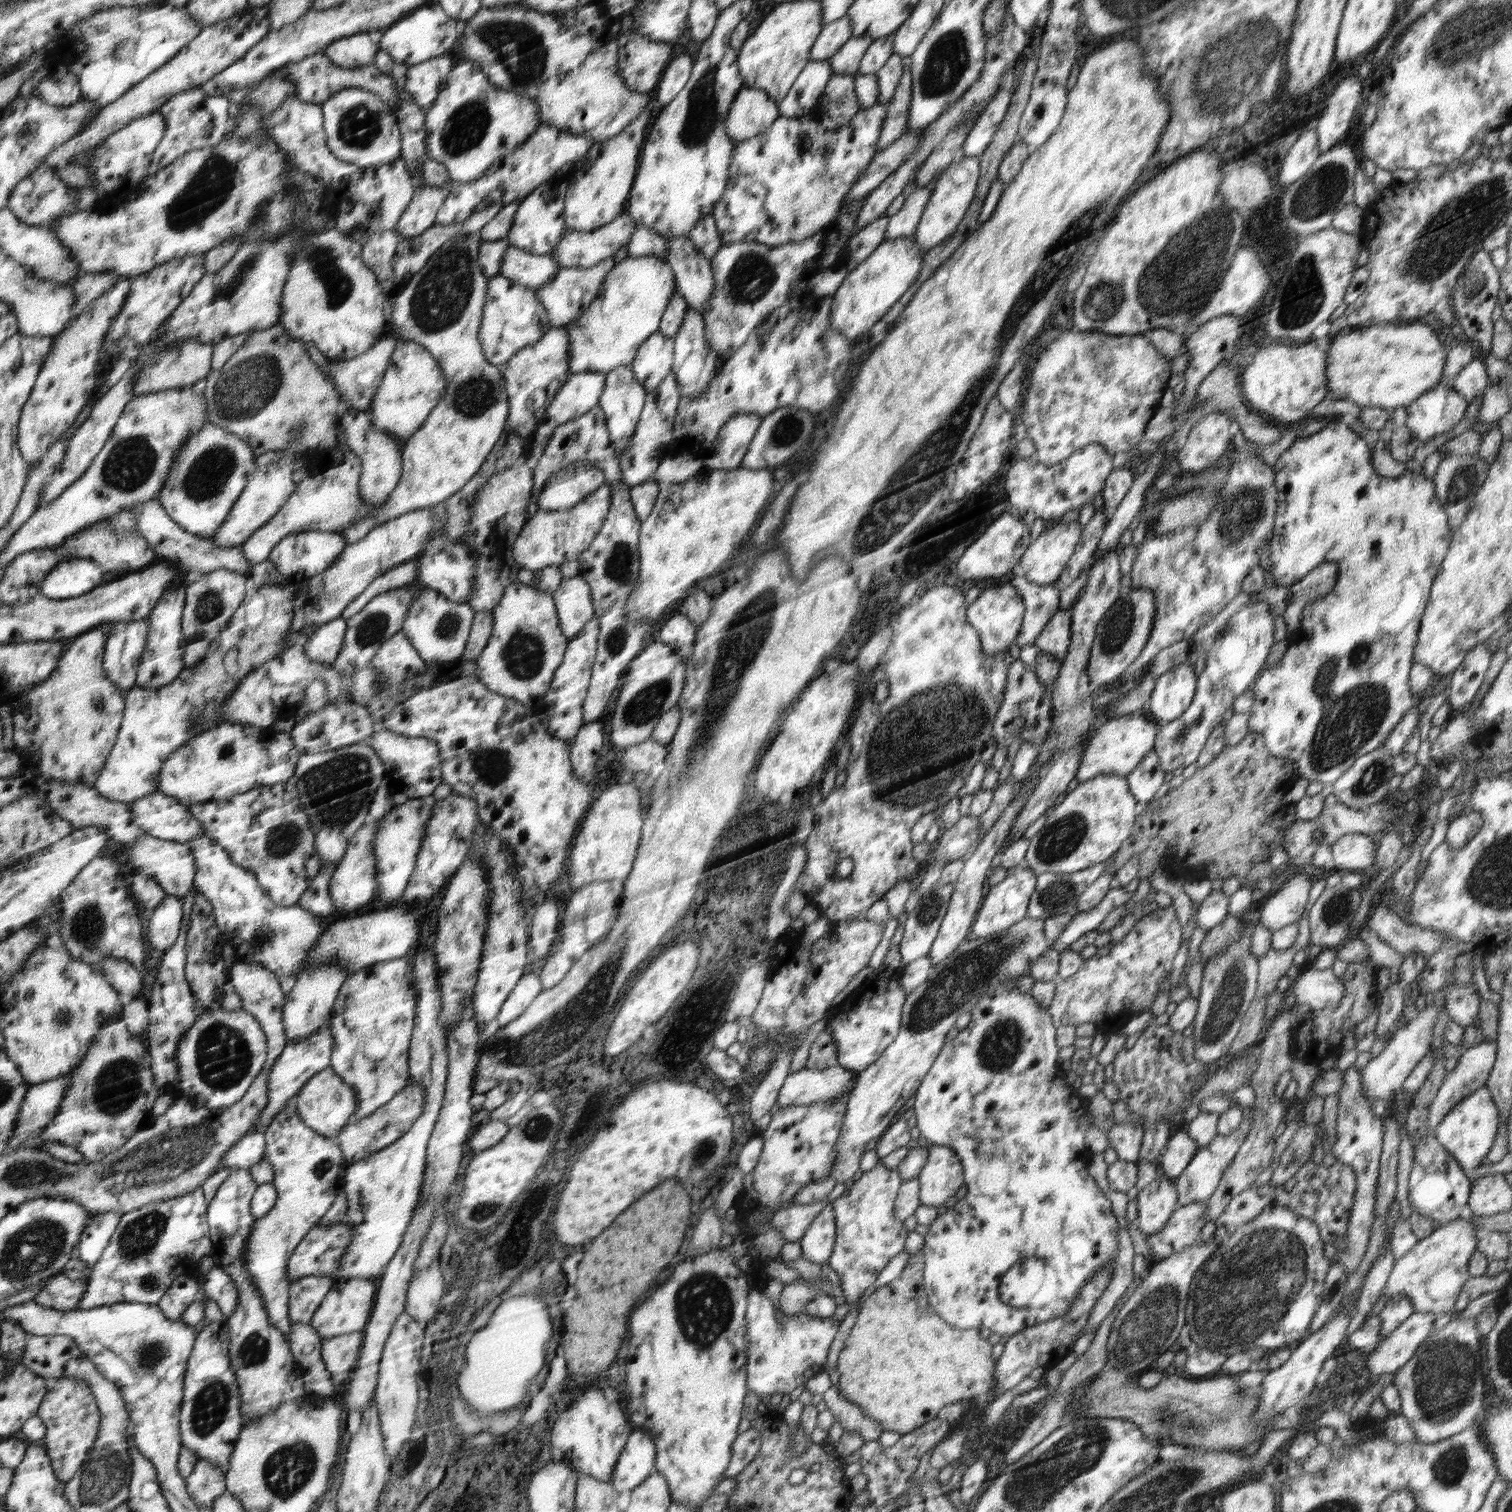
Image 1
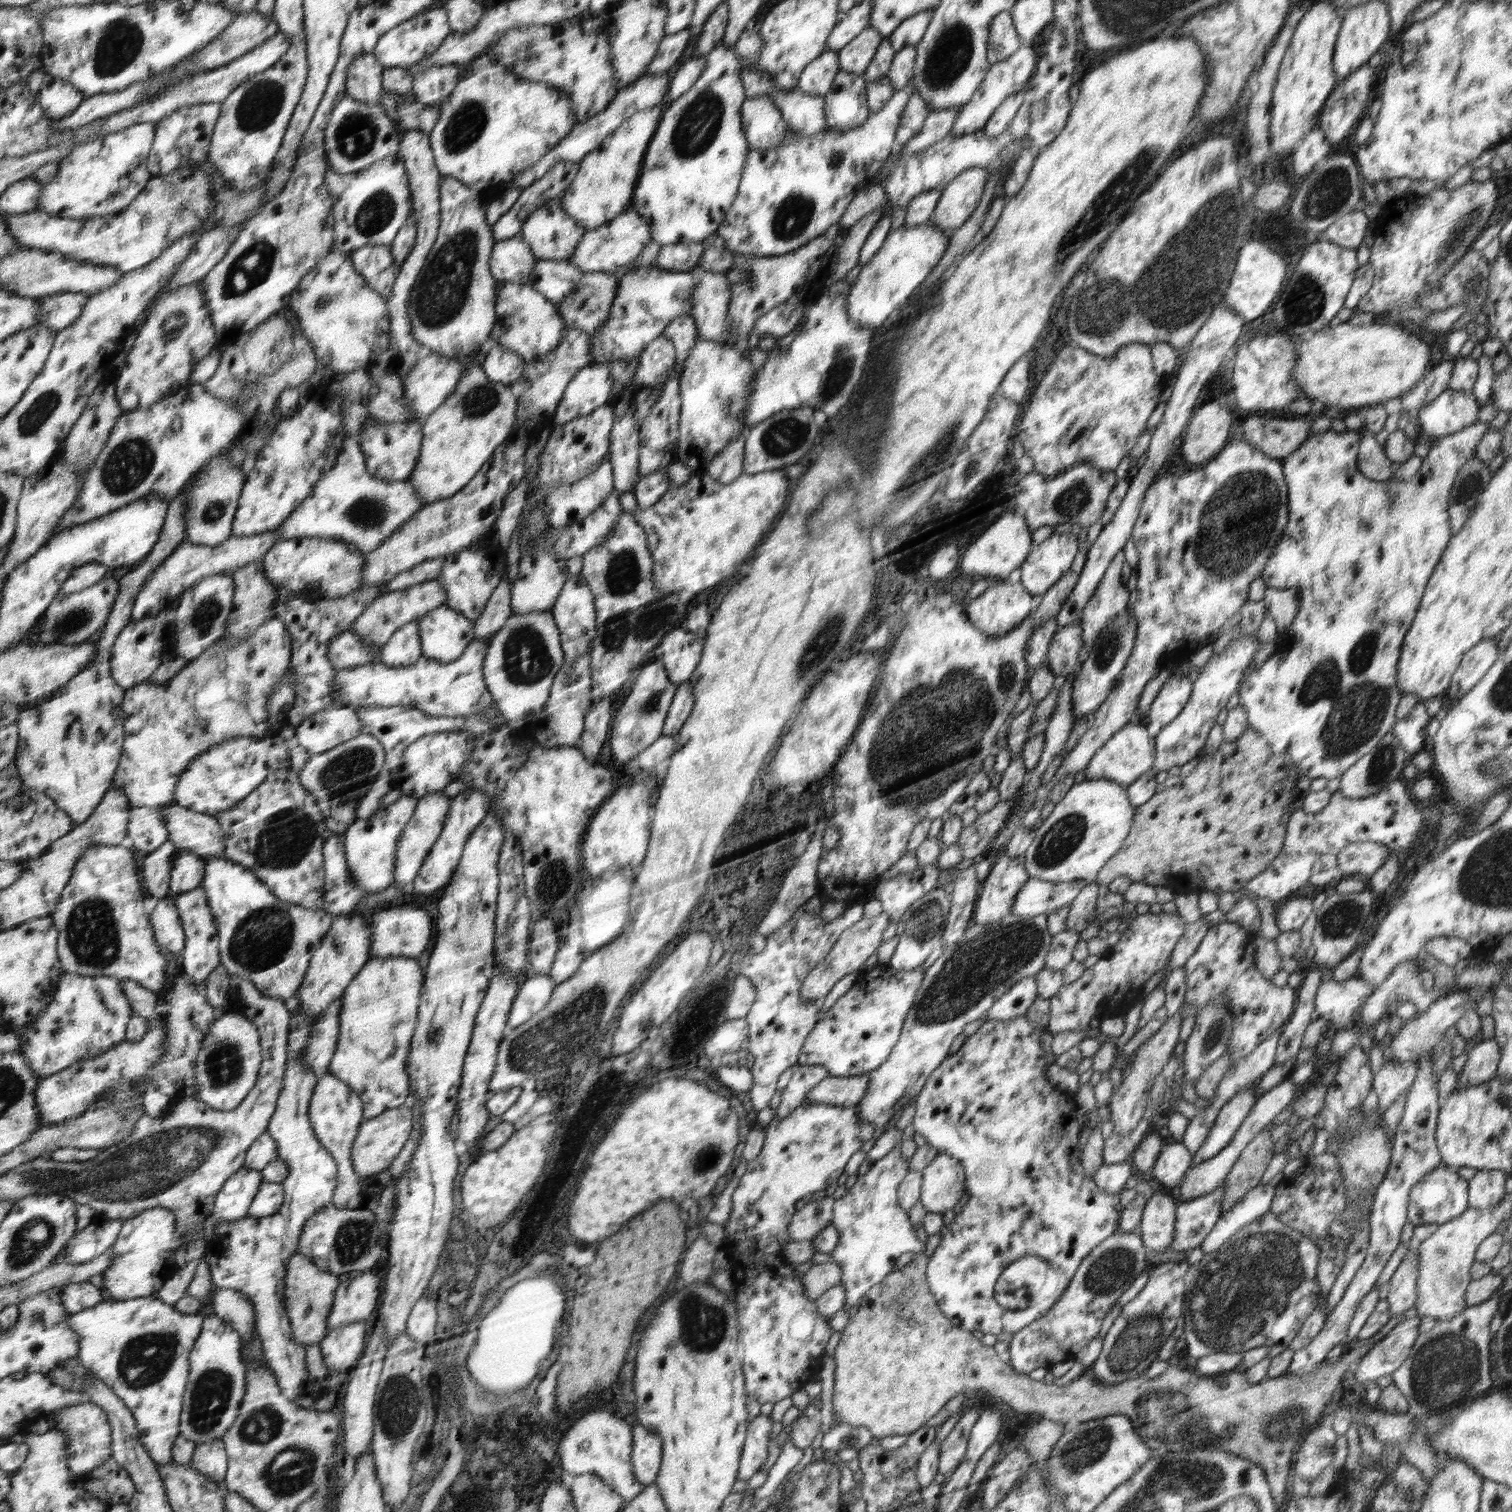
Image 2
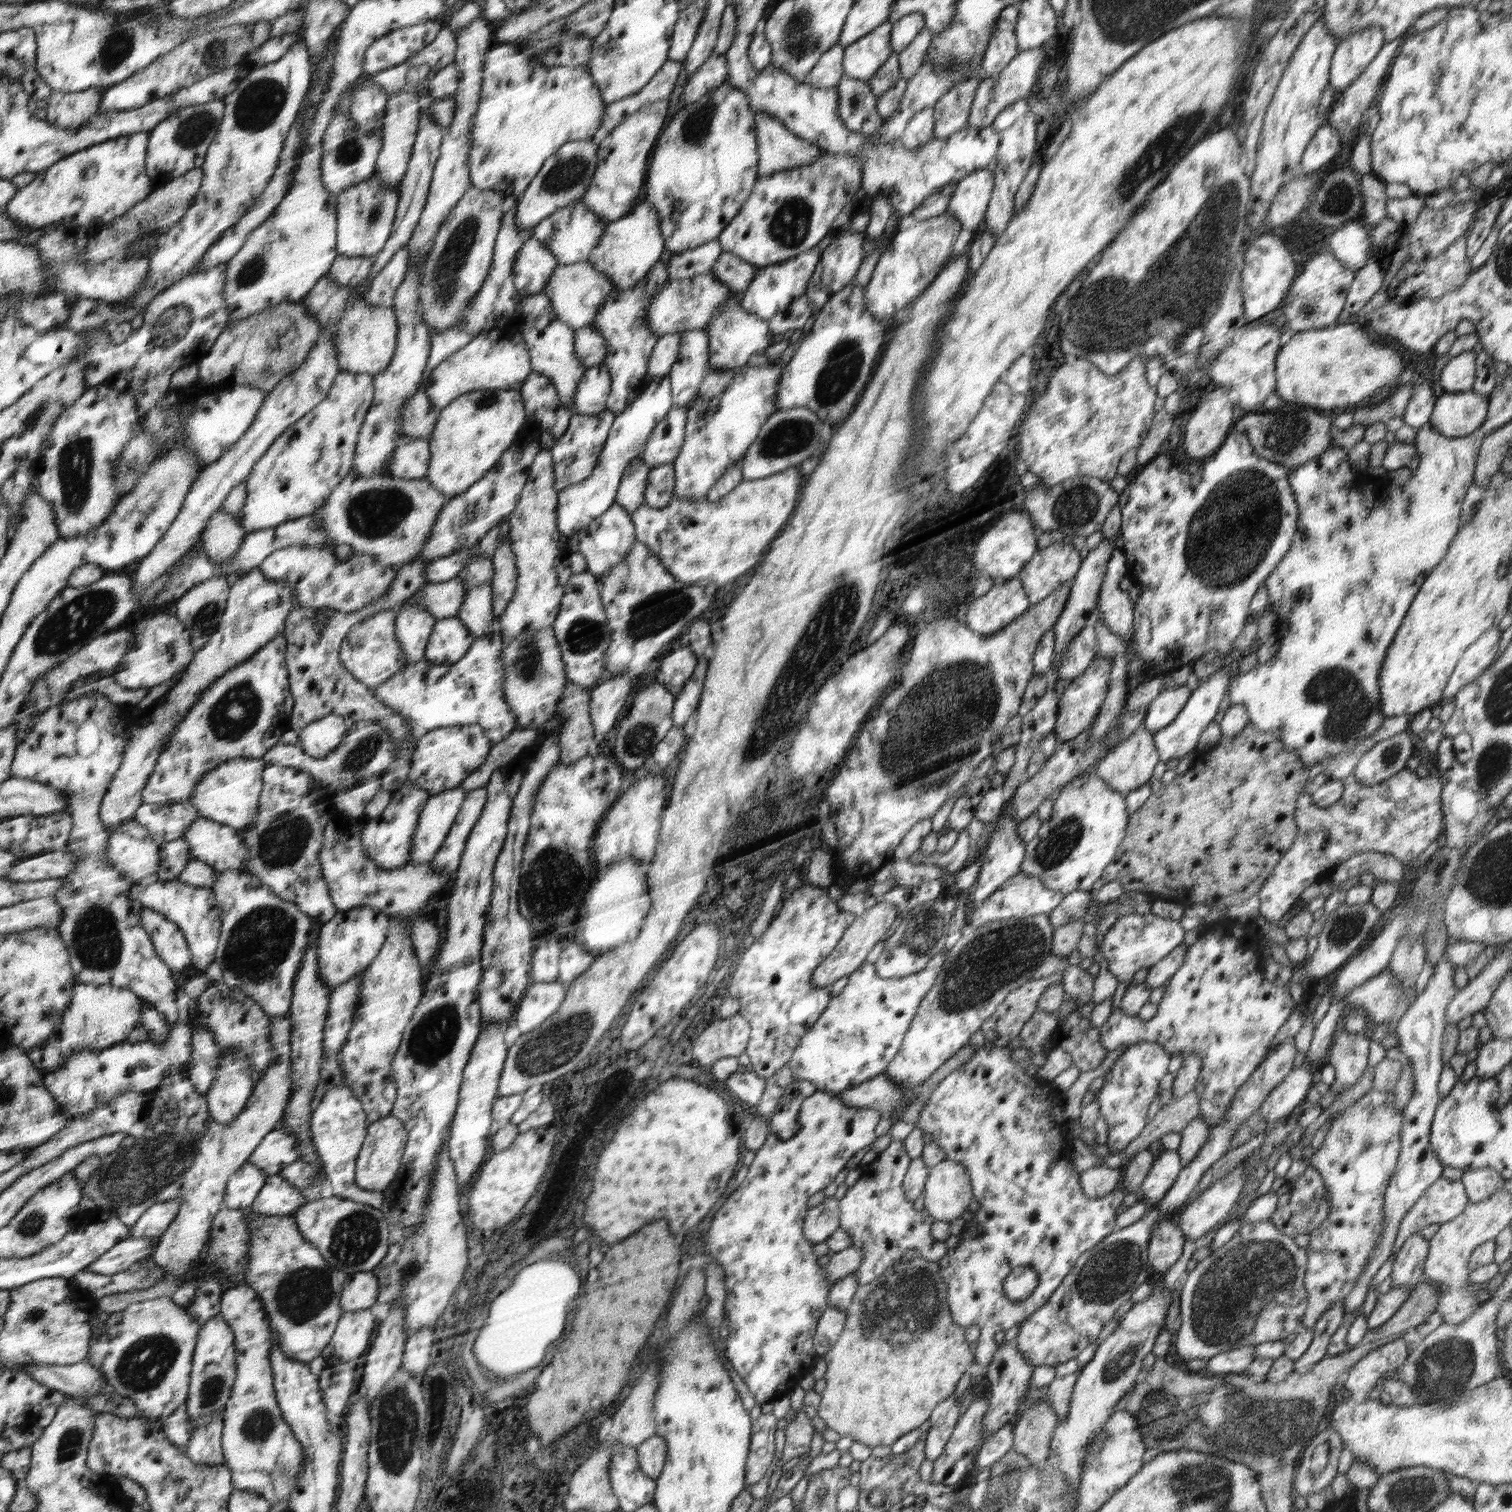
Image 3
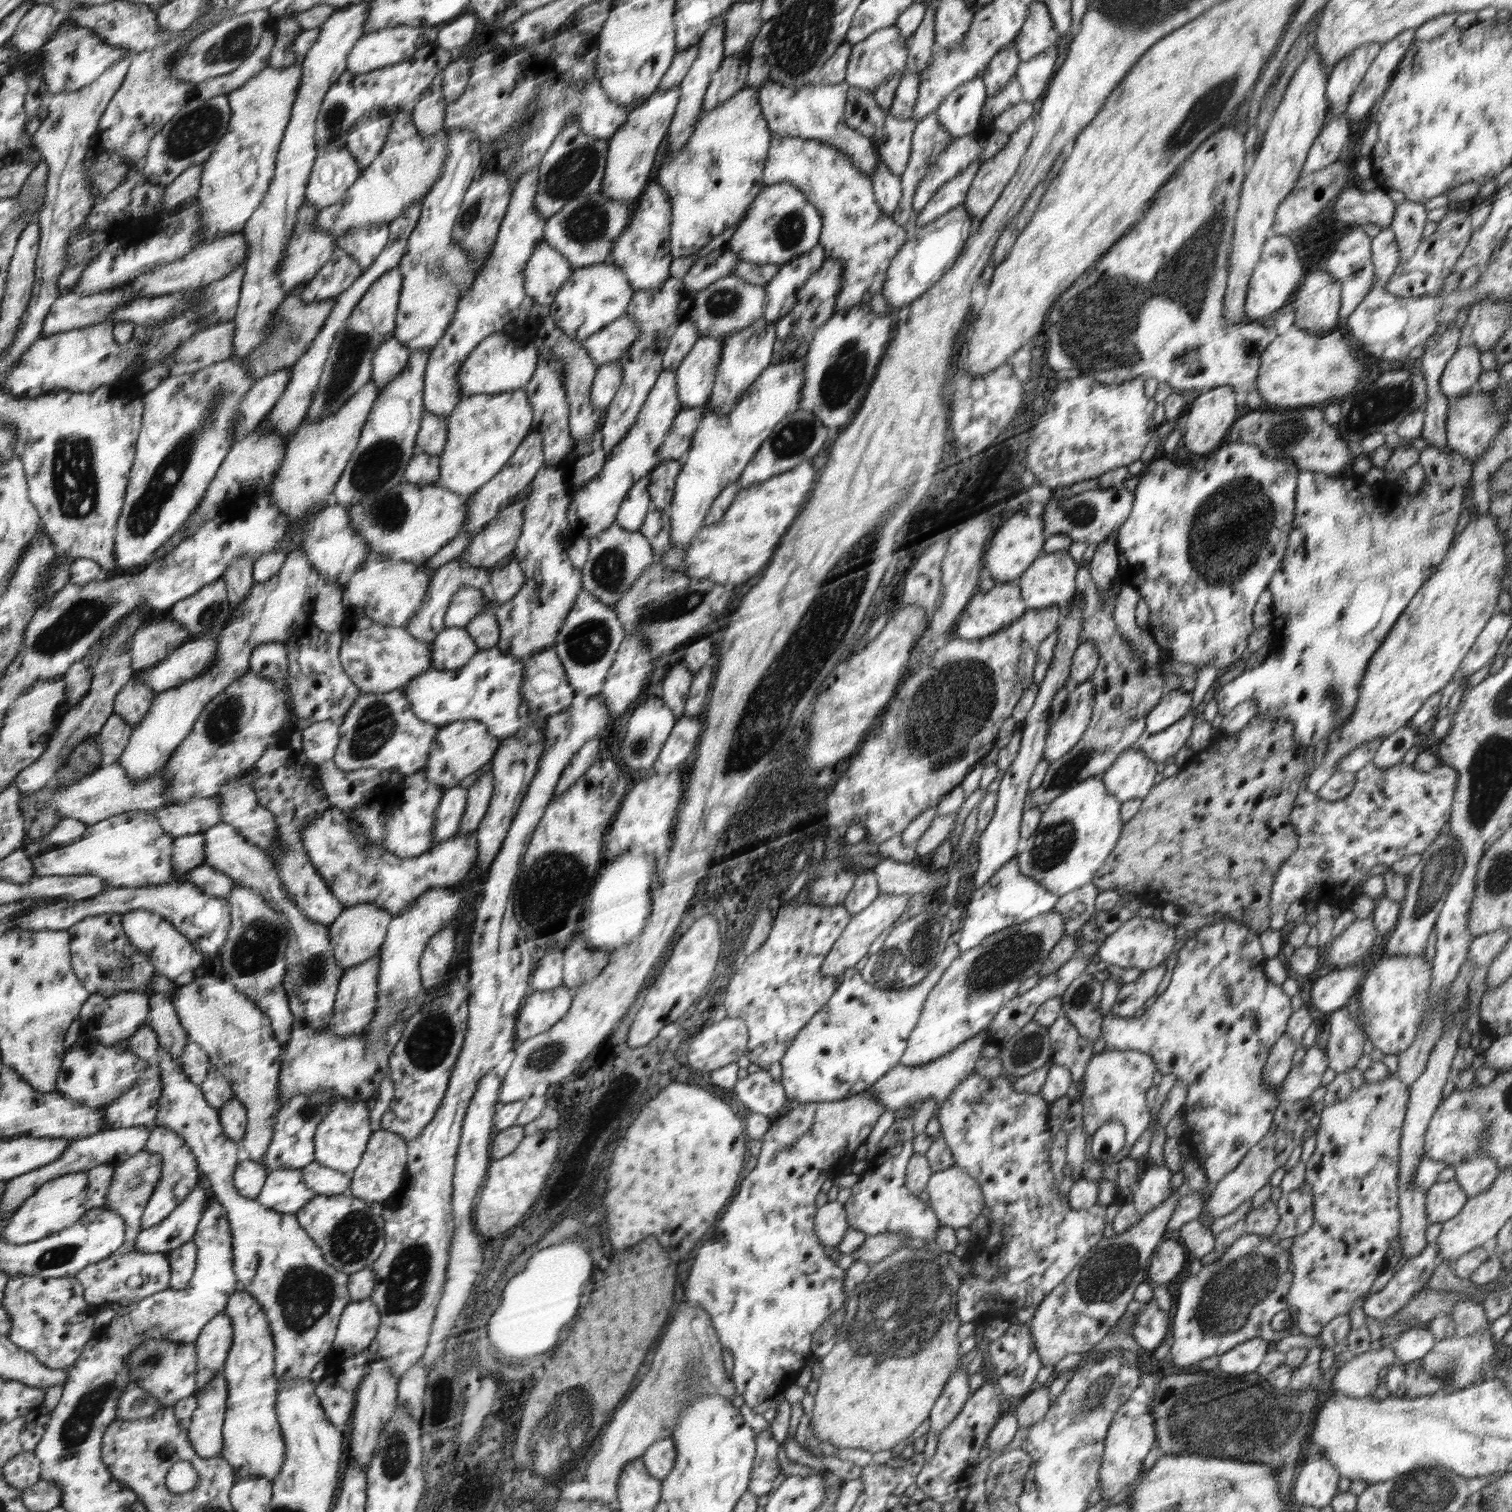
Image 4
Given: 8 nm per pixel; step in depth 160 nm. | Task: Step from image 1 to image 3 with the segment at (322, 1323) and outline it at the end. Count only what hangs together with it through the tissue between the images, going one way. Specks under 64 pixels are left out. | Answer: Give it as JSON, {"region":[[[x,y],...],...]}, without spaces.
{"region":[[[372,1271],[347,1275],[341,1297],[342,1312],[364,1310],[376,1304],[377,1278]]]}

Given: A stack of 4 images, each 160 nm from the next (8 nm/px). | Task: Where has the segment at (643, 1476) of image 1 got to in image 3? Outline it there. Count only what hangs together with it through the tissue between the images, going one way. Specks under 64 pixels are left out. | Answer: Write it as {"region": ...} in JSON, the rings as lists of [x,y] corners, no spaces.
{"region":[[[655,1434],[636,1447],[636,1451],[642,1472],[655,1480],[660,1477],[668,1458],[668,1444],[665,1439]]]}

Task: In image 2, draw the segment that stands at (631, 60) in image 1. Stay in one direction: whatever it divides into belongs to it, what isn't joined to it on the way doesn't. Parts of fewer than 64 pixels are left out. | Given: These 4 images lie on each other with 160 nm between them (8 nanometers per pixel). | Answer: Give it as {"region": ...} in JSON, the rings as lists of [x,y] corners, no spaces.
{"region":[[[689,29],[680,30],[676,34],[671,34],[670,38],[666,38],[666,42],[662,42],[662,54],[658,54],[658,58],[653,58],[652,63],[646,67],[646,71],[642,73],[640,79],[675,69],[690,38],[691,31]]]}

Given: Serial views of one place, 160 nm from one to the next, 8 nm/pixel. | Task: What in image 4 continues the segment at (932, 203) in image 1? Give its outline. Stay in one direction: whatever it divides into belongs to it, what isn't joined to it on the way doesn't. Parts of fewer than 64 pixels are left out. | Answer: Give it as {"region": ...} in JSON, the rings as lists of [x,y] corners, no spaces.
{"region":[[[1030,118],[1026,122],[1023,122],[1014,132],[1009,134],[1006,146],[998,154],[985,160],[980,165],[971,187],[967,192],[966,199],[963,202],[965,209],[971,214],[970,216],[974,218],[977,216],[984,217],[987,212],[990,212],[990,209],[995,205],[995,202],[1010,182],[1010,179],[1016,174],[1020,161],[1024,153],[1029,149],[1030,141],[1035,132],[1034,119]]]}

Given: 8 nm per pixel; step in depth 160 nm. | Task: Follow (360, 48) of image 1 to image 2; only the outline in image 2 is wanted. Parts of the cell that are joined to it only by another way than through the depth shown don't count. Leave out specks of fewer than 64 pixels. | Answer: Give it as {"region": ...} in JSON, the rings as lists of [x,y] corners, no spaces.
{"region":[[[373,51],[355,58],[346,71],[347,93],[360,102],[379,104],[383,98],[384,70]]]}

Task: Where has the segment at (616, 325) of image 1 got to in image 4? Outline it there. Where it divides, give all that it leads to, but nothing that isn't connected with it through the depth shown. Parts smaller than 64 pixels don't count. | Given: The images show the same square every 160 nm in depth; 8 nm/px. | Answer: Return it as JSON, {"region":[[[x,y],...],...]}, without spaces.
{"region":[[[730,275],[709,284],[704,290],[685,291],[678,306],[678,318],[679,322],[692,321],[701,337],[722,338],[729,336],[731,332],[740,332],[743,328],[755,324],[763,317],[765,302],[765,287],[747,283],[739,276]]]}

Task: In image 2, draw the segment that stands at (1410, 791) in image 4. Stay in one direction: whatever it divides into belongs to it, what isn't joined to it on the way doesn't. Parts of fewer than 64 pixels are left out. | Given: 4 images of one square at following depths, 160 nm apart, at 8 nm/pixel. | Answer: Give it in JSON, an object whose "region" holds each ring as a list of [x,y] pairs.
{"region":[[[1400,778],[1391,782],[1384,790],[1376,794],[1362,798],[1348,798],[1338,789],[1331,793],[1330,802],[1319,813],[1308,814],[1302,809],[1294,811],[1287,824],[1287,835],[1284,839],[1281,852],[1271,862],[1271,865],[1258,876],[1246,883],[1243,894],[1257,896],[1260,899],[1270,899],[1270,903],[1286,902],[1287,898],[1292,898],[1301,887],[1309,885],[1310,870],[1314,862],[1322,854],[1338,854],[1346,845],[1354,842],[1378,842],[1387,846],[1392,852],[1410,848],[1417,842],[1416,838],[1420,828],[1425,824],[1423,810],[1411,797],[1406,787],[1406,779]]]}

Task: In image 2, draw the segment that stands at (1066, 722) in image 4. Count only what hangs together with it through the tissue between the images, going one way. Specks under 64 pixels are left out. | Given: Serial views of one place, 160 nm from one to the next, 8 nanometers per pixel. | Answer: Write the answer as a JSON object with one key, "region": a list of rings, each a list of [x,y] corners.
{"region":[[[1127,607],[1127,612],[1119,614],[1105,629],[1102,629],[1095,642],[1089,646],[1089,655],[1082,662],[1083,665],[1075,676],[1072,685],[1072,705],[1074,718],[1084,718],[1090,713],[1096,713],[1099,706],[1115,687],[1117,678],[1124,668],[1128,657],[1133,651],[1135,643],[1135,630],[1137,622],[1131,614],[1131,607]]]}

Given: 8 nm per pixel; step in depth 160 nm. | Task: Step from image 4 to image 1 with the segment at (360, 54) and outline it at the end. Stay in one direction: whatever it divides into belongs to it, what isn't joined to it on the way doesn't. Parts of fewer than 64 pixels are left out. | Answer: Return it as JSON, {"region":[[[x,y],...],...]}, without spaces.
{"region":[[[426,4],[386,27],[380,47],[391,56],[394,62],[410,68],[437,56],[449,55],[452,46],[460,39],[460,27],[461,23],[446,15],[438,4],[436,6]]]}

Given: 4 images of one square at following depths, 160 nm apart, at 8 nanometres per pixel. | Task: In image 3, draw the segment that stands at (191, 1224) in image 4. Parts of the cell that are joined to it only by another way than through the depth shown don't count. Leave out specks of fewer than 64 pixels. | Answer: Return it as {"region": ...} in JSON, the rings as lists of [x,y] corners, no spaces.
{"region":[[[129,1236],[113,1246],[108,1253],[98,1257],[98,1260],[91,1262],[85,1269],[103,1275],[122,1272],[141,1258],[151,1254],[157,1247],[157,1241]]]}

